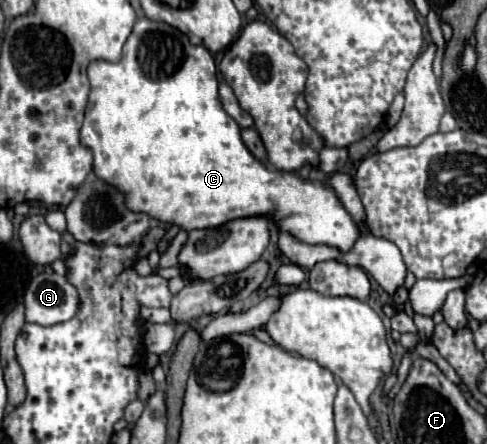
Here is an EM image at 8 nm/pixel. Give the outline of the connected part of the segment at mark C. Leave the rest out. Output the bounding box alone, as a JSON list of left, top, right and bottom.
[81,18,359,250]

